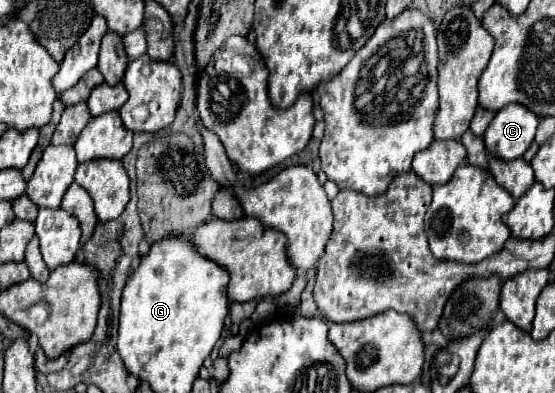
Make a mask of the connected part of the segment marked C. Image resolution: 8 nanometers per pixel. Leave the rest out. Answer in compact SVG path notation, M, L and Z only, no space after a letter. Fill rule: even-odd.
M511 103L497 111L489 129L483 135L485 147L489 153L497 155L503 161L513 161L523 157L529 145L535 139L537 115L519 103Z

